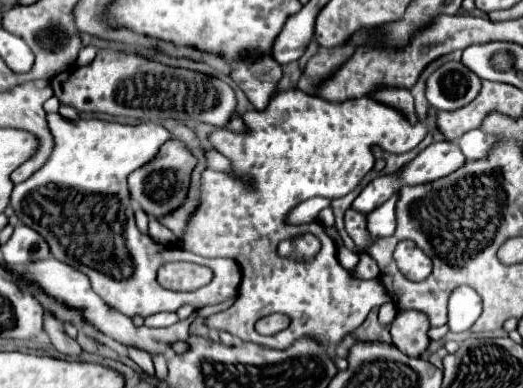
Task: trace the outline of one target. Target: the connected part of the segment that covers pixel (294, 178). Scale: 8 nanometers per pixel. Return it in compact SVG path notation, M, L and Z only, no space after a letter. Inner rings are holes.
M286 89L282 93L276 93L268 107L262 111L250 111L250 131L240 135L232 133L228 129L216 129L208 135L208 141L216 151L220 151L226 159L230 159L232 171L220 173L206 169L200 179L200 203L192 211L184 233L182 233L182 247L186 251L198 253L202 257L230 257L236 259L236 263L242 267L242 289L238 291L238 297L234 305L230 305L226 311L214 313L206 319L206 325L218 331L228 331L242 341L264 345L270 349L288 349L298 339L314 339L324 345L336 345L340 343L348 333L352 333L356 327L362 325L366 315L372 307L380 307L382 303L390 301L388 291L384 285L376 281L366 281L352 271L340 267L336 261L336 243L328 237L326 229L314 221L308 225L288 225L286 217L288 213L300 205L302 201L310 197L328 197L336 199L342 195L348 195L362 177L374 167L374 157L370 153L370 145L376 143L384 151L392 153L406 153L414 149L432 129L436 129L436 111L434 107L428 107L428 113L424 119L418 117L416 123L410 123L404 113L400 113L396 107L380 103L372 97L360 97L360 99L348 99L338 105L328 103L320 97L308 95L300 89ZM298 233L312 233L320 239L320 253L316 259L308 263L296 263L278 257L276 245L282 239L294 237ZM270 313L284 313L292 321L282 331L282 337L262 337L256 333L254 323Z

